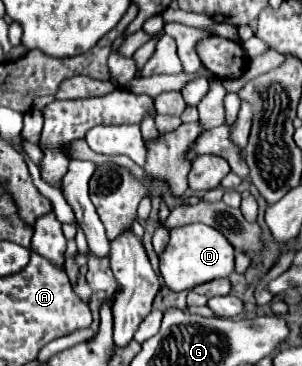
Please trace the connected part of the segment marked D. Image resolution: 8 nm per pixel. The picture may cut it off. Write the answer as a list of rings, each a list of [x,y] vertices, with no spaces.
[[[192,223],[170,231],[170,241],[160,255],[160,271],[164,277],[164,283],[172,291],[184,291],[192,289],[200,283],[228,277],[234,271],[234,249],[230,241],[218,231],[204,223]]]

